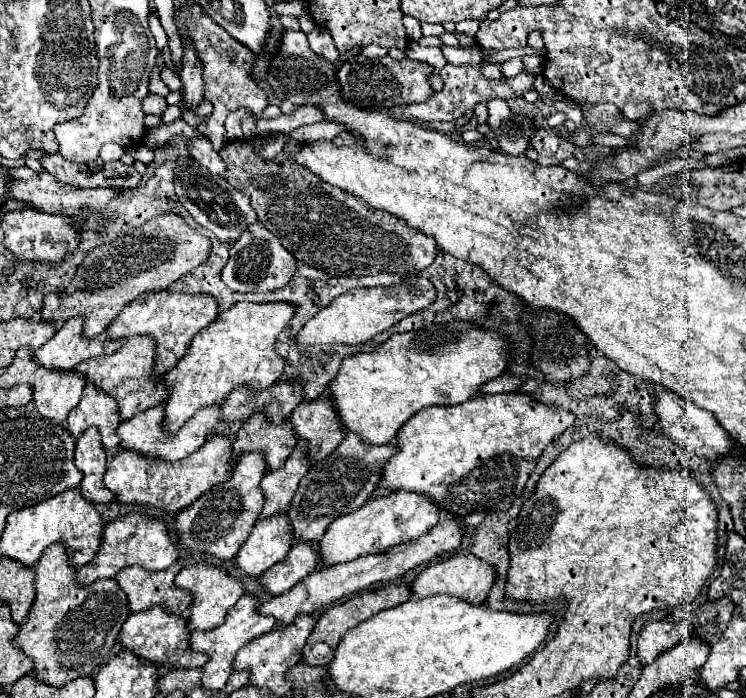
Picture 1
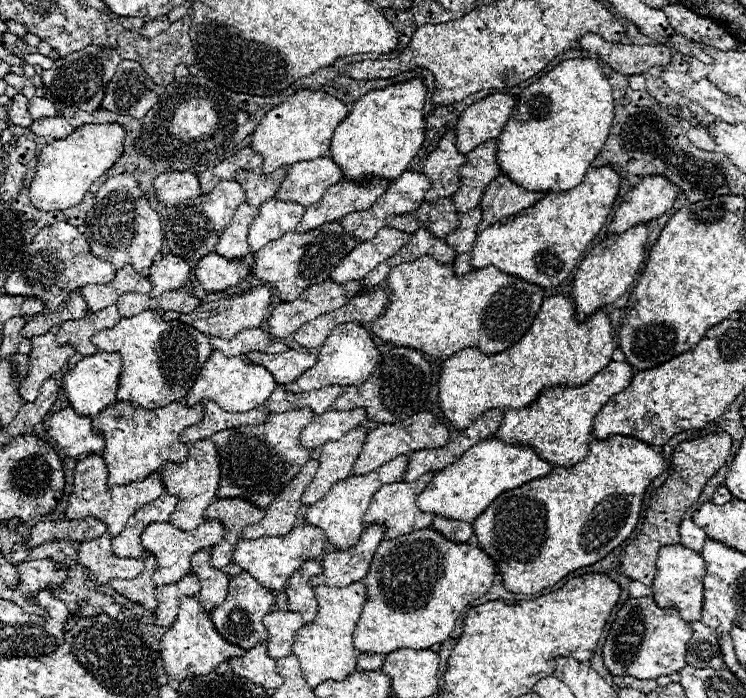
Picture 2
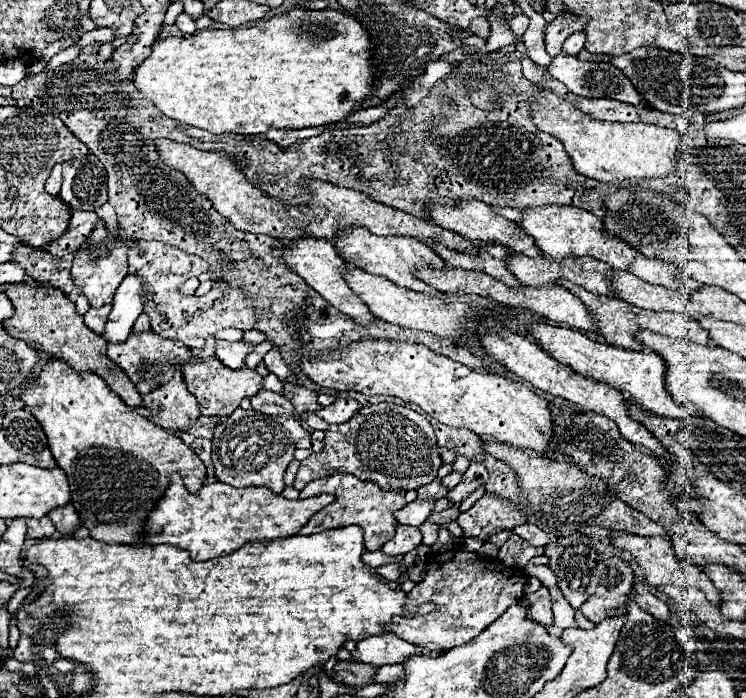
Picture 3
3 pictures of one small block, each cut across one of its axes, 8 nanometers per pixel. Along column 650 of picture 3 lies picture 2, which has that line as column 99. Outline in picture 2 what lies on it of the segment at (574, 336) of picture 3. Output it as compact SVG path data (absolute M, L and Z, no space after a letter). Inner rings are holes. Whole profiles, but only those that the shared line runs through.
M96 352L92 356L84 356L74 368L68 370L68 374L62 378L62 390L76 414L94 416L100 414L104 408L108 408L112 402L116 402L118 376L120 376L120 356L108 352Z

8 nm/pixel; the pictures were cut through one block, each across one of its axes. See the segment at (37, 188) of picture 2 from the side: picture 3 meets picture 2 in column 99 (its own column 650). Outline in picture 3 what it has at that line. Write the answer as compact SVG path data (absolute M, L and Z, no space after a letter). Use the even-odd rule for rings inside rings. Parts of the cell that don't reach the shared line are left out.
M540 90L532 106L534 124L560 138L570 154L576 172L608 184L632 182L644 178L668 176L678 162L682 140L676 130L654 124L628 124L628 122L600 122L576 108L576 104L560 98L552 90Z

